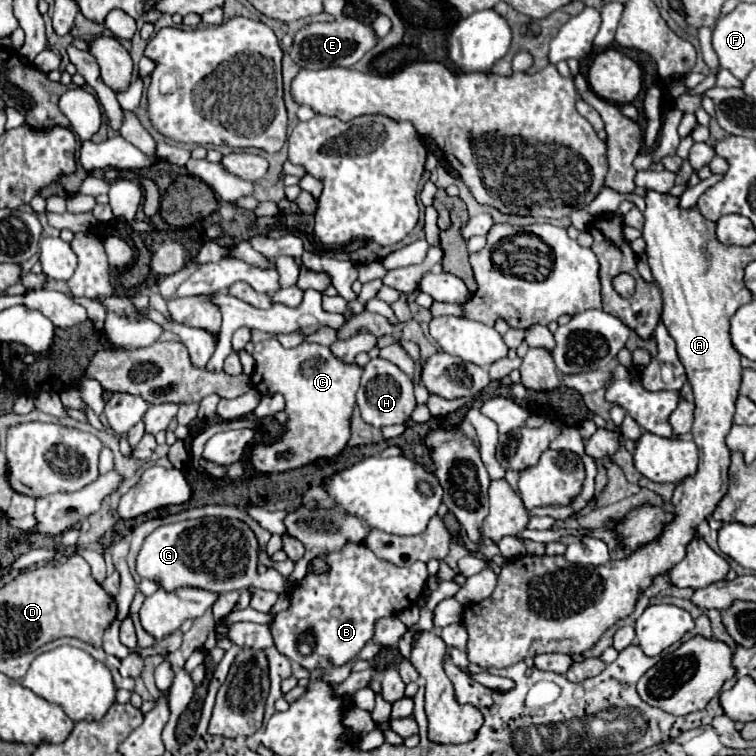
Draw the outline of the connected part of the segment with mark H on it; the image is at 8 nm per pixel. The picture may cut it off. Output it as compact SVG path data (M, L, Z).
M373 358L363 368L361 388L357 392L357 406L361 412L361 418L377 428L389 426L389 424L405 424L415 408L415 396L413 396L413 380L401 372L395 364L383 358Z

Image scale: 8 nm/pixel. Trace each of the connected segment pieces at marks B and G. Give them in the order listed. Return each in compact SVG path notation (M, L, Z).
M345 544L339 552L319 554L319 558L329 570L313 574L307 566L305 578L289 590L291 606L279 612L271 624L277 650L309 672L317 668L321 658L329 658L333 666L355 658L373 638L375 622L415 604L429 576L425 562L399 568L377 558L365 544Z
M199 518L159 526L151 532L137 556L137 574L157 582L165 590L195 586L217 594L253 586L257 578L259 542L253 530L231 518Z

